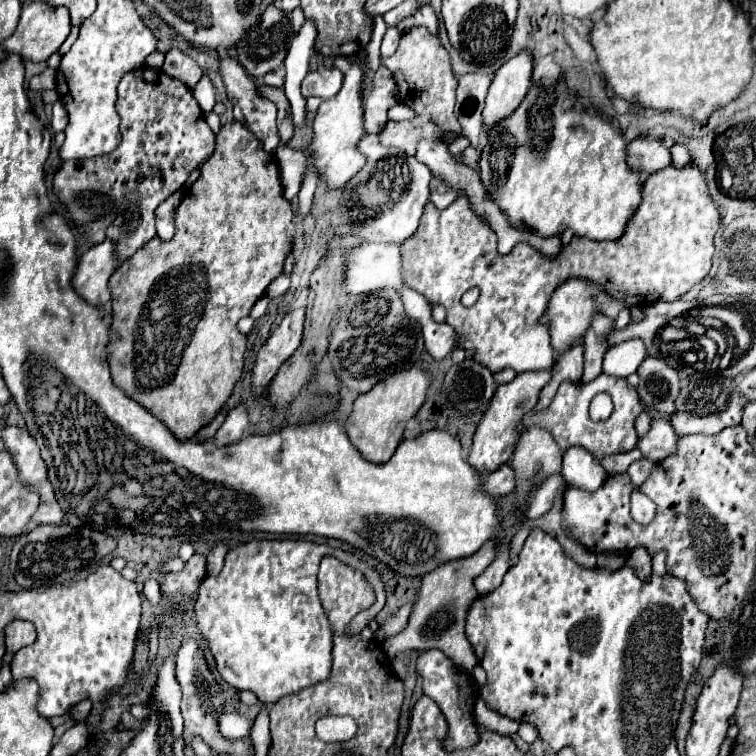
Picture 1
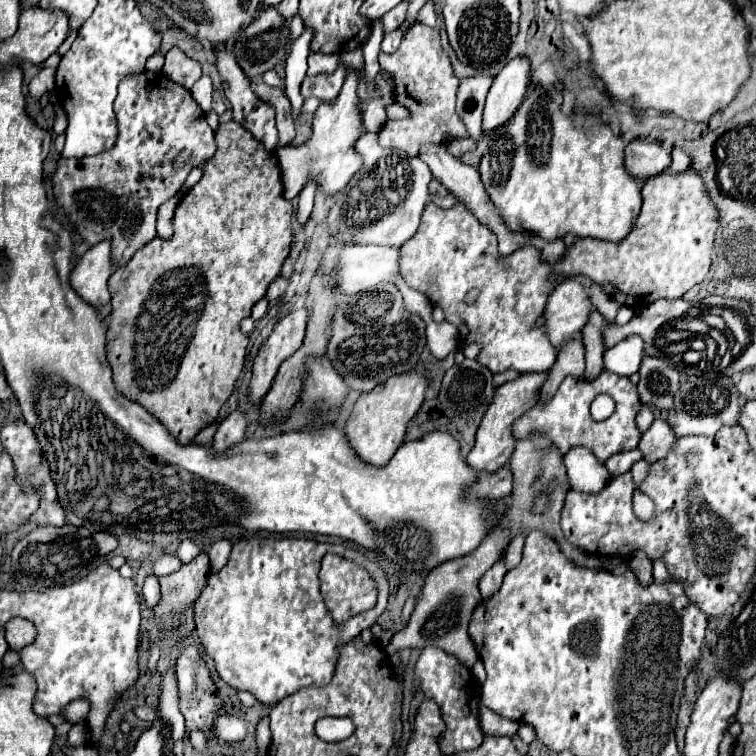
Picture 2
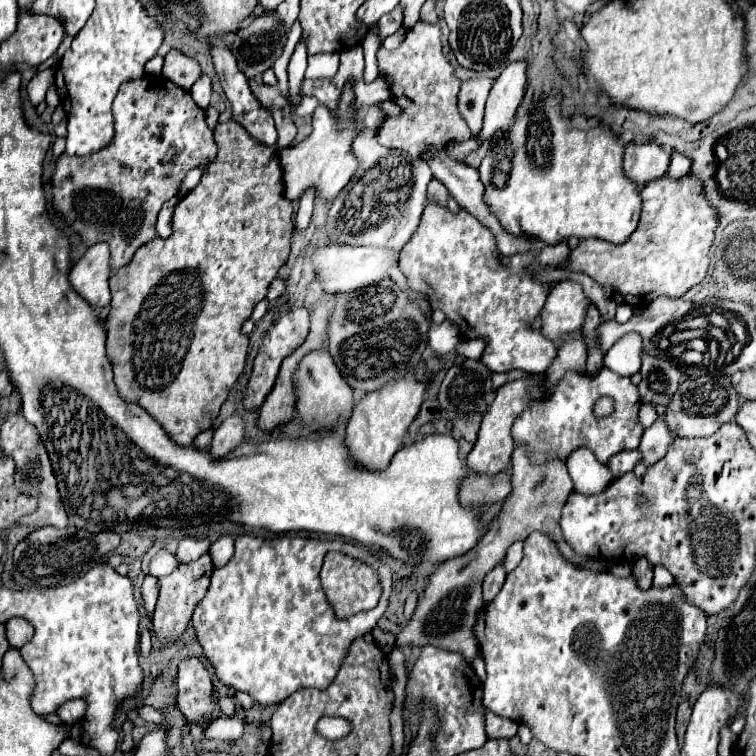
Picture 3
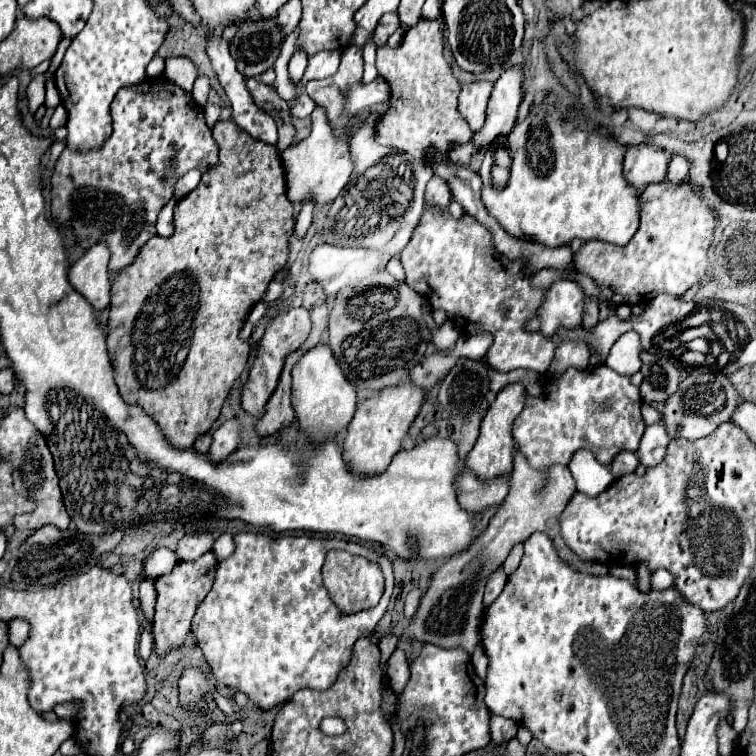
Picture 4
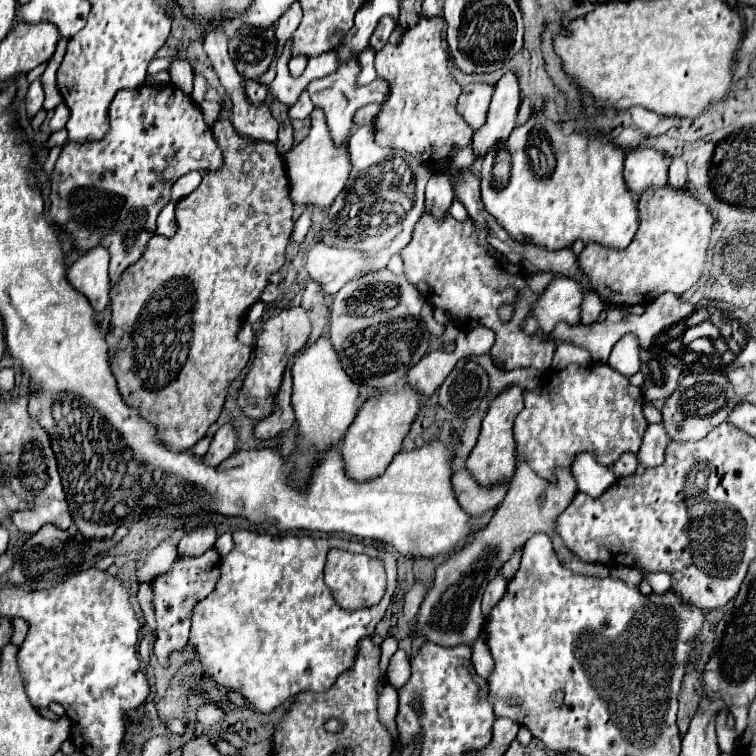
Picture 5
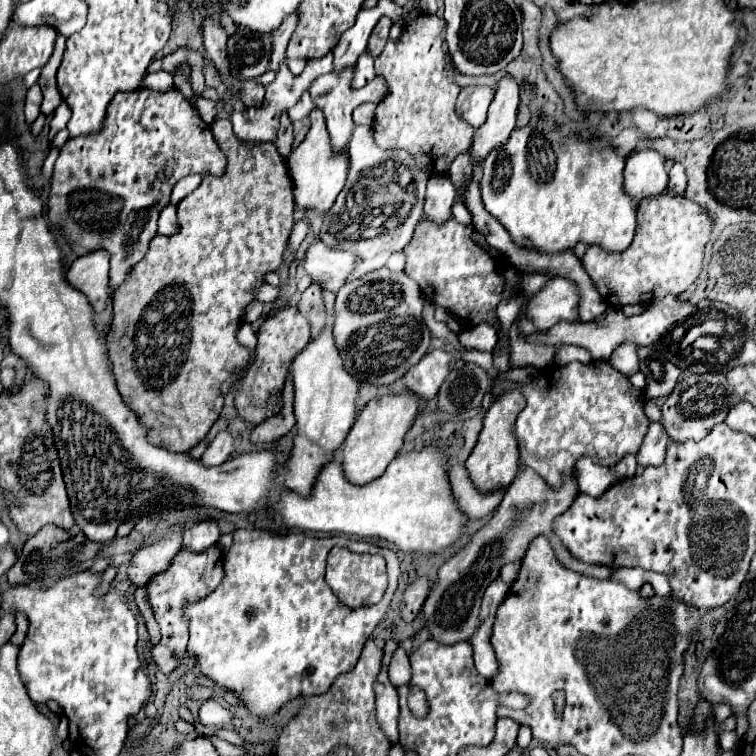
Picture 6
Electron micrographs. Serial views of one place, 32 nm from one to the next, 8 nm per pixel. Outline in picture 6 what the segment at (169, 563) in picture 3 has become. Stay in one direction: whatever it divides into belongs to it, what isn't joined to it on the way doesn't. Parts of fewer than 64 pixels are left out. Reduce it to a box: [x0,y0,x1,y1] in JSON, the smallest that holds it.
[128,528,182,586]

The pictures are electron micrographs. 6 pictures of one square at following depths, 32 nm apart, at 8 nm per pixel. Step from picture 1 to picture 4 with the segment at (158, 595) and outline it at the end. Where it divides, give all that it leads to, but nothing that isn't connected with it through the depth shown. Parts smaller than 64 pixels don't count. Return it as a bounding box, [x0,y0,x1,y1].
[140,578,156,622]

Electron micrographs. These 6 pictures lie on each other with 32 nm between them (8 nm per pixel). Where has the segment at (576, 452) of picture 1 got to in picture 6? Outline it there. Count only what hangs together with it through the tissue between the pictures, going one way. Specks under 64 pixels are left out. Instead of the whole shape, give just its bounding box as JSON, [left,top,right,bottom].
[574,456,616,496]

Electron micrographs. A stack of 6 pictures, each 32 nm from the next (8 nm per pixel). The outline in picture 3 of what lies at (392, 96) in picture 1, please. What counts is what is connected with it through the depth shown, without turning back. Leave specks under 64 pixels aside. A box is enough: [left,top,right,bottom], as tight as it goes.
[362,104,386,130]

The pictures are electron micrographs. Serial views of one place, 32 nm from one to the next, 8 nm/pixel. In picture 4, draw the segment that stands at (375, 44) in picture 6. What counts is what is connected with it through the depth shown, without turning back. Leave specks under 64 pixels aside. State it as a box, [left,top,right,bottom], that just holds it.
[374,12,400,46]

